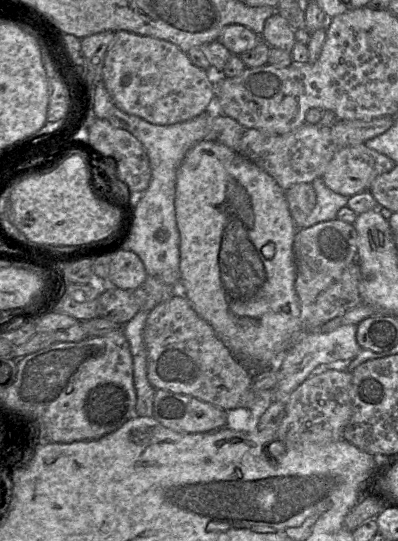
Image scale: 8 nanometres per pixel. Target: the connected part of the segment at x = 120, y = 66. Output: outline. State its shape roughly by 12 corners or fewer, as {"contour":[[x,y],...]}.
{"contour":[[115,32],[102,81],[120,110],[171,125],[215,110],[175,44]]}

